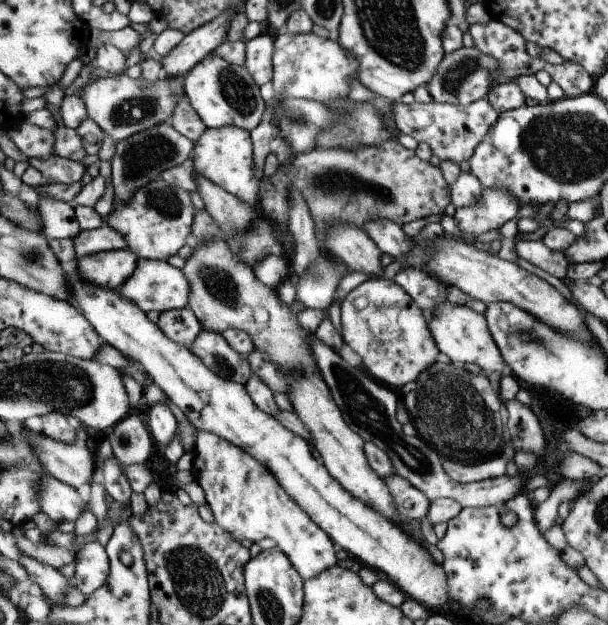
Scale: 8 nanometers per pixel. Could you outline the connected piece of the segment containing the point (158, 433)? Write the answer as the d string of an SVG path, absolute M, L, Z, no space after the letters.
M156 402L150 407L148 425L158 450L162 453L165 447L171 445L177 435L178 421L171 407L164 402Z

